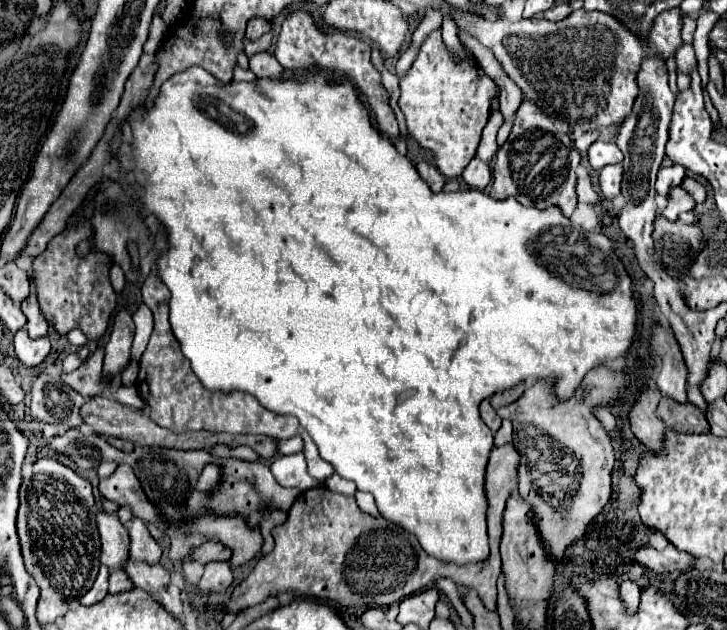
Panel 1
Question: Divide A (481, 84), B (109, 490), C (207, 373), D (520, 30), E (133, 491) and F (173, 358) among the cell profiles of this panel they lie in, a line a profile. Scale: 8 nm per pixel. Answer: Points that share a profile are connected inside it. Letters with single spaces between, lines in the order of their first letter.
A
B E
C
D
F

